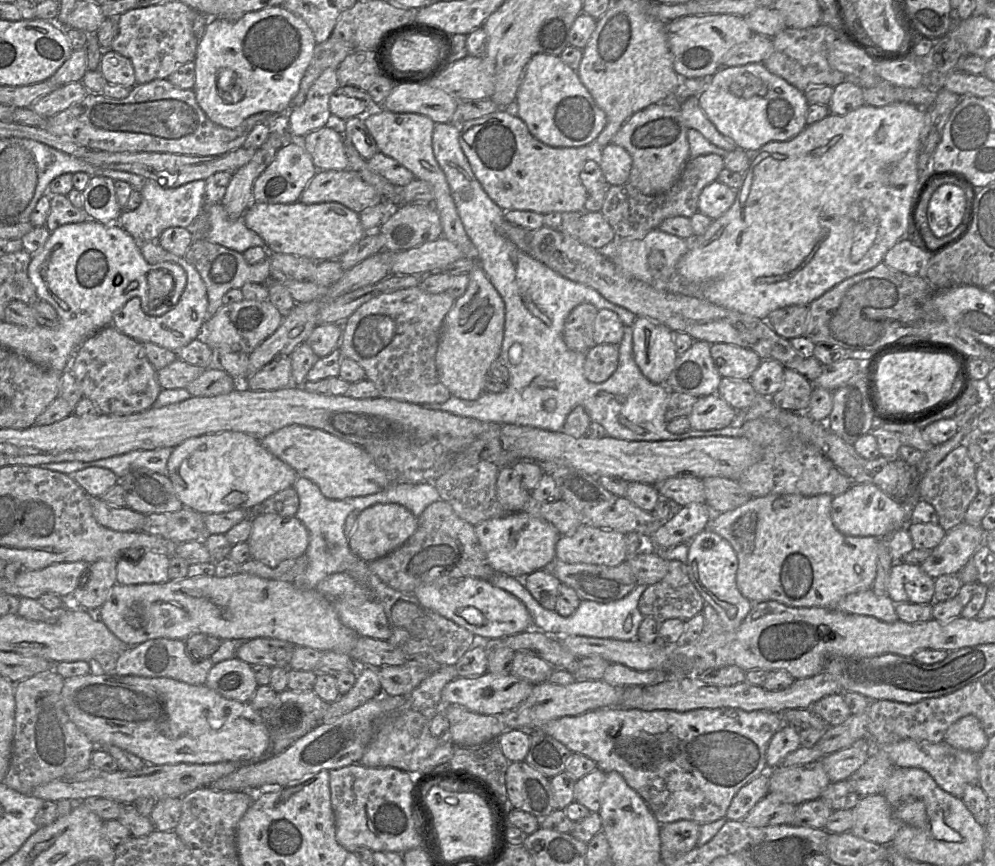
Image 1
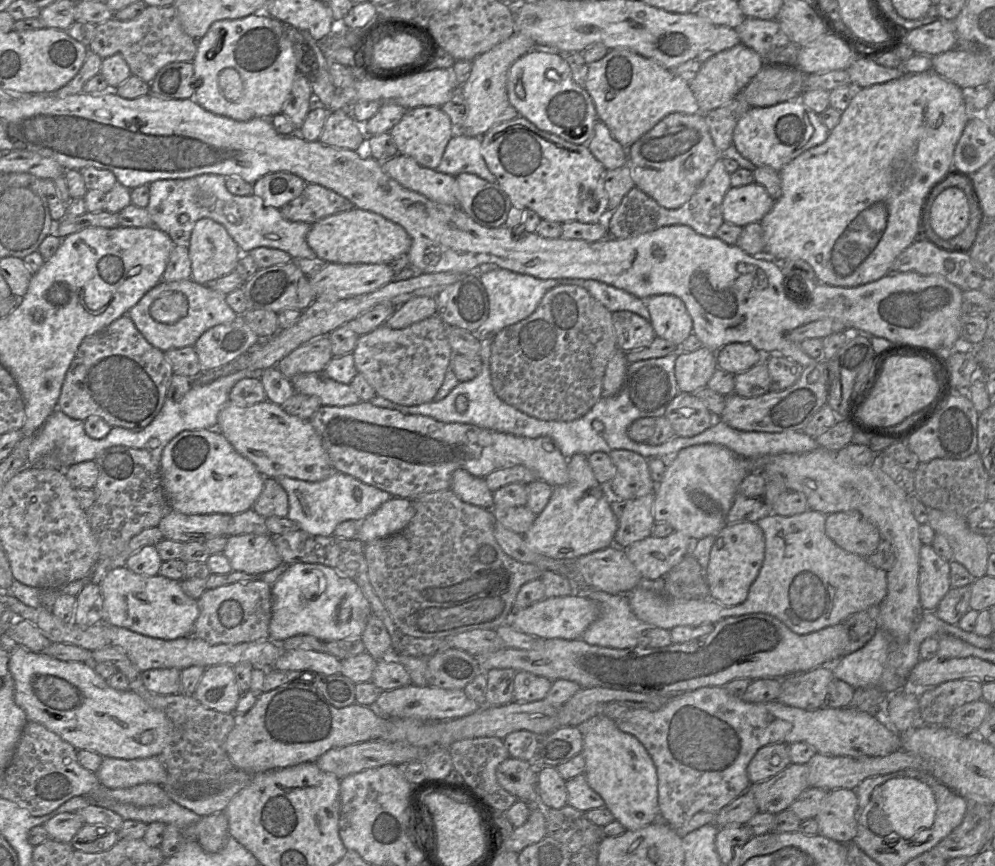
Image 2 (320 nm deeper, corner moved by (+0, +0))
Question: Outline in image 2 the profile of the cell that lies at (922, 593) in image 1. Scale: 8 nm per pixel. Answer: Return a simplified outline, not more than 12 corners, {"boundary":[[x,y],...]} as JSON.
{"boundary":[[931,544],[919,556],[919,598],[934,612],[951,589],[950,561]]}

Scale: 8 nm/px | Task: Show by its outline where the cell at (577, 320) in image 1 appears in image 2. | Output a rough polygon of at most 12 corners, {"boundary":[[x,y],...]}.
{"boundary":[[559,285],[495,336],[492,386],[544,421],[602,397],[612,312]]}

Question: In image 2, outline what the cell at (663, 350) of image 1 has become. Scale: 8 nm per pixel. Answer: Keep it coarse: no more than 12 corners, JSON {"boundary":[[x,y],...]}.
{"boundary":[[645,300],[655,335],[681,346],[693,323],[684,302]]}

